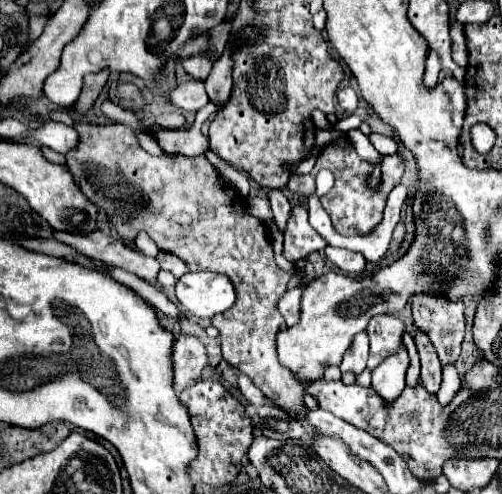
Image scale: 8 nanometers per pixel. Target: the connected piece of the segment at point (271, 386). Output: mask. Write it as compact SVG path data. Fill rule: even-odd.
M107 118L107 124L87 124L87 142L79 142L73 150L69 150L65 154L65 160L67 160L65 168L73 176L79 190L91 202L95 202L101 214L109 218L119 238L135 240L139 232L147 232L159 250L173 252L187 264L189 270L193 272L209 270L209 272L225 274L231 280L237 292L237 300L219 318L213 318L213 326L221 332L223 358L235 370L247 374L251 382L275 406L281 406L281 410L287 412L291 422L299 422L305 428L309 440L315 440L317 430L311 426L305 414L307 408L303 404L305 388L301 386L301 382L295 380L295 376L289 370L285 370L285 366L277 362L277 350L275 350L275 334L283 324L283 318L275 304L277 298L287 290L287 282L291 274L275 264L273 246L265 230L265 224L245 210L241 194L237 194L231 186L223 182L223 178L217 174L217 170L209 164L205 156L201 158L181 158L171 154L151 156L141 148L137 134L129 126L115 122L111 118Z

